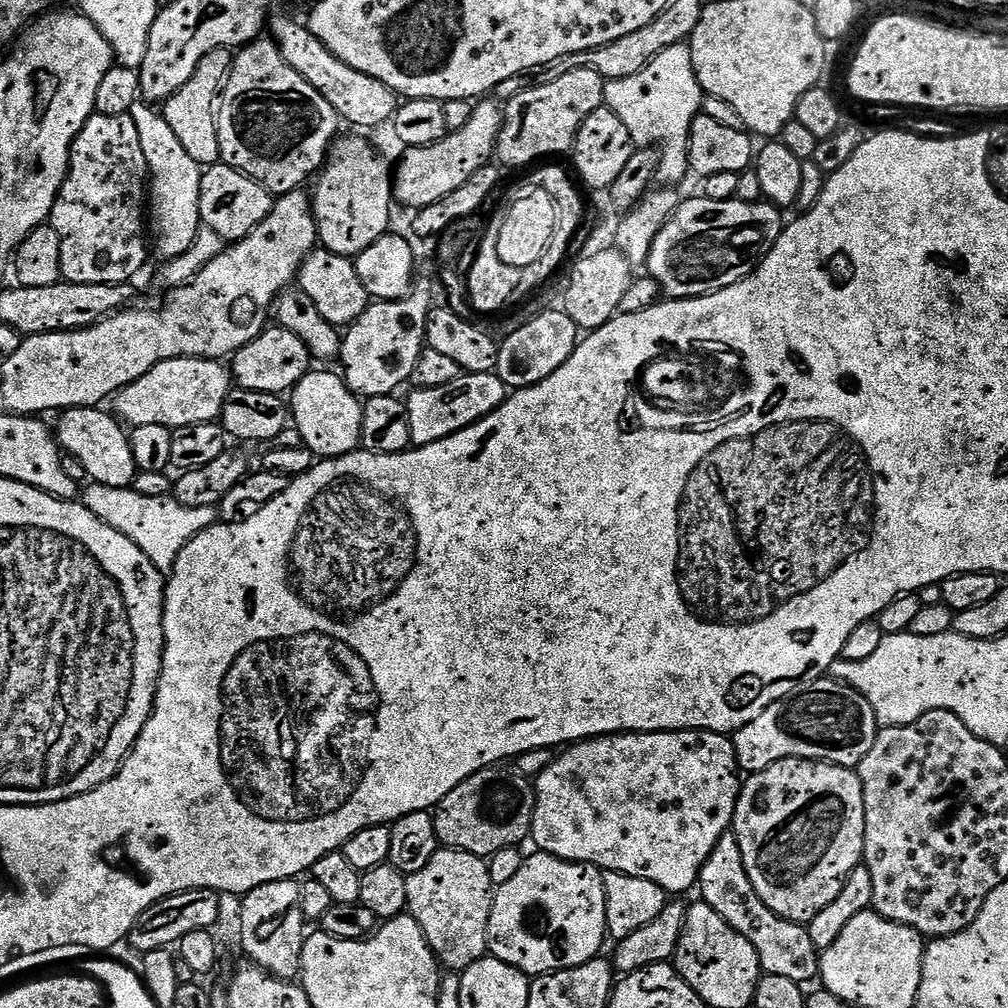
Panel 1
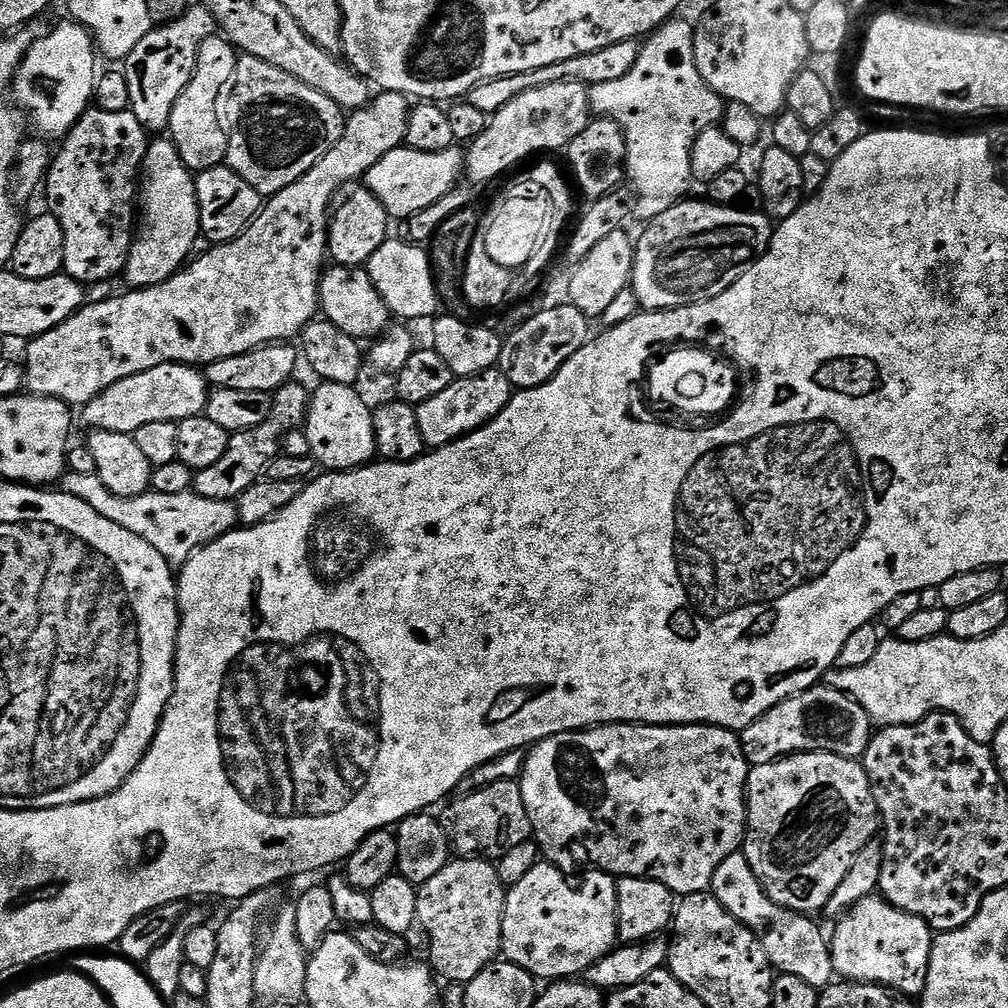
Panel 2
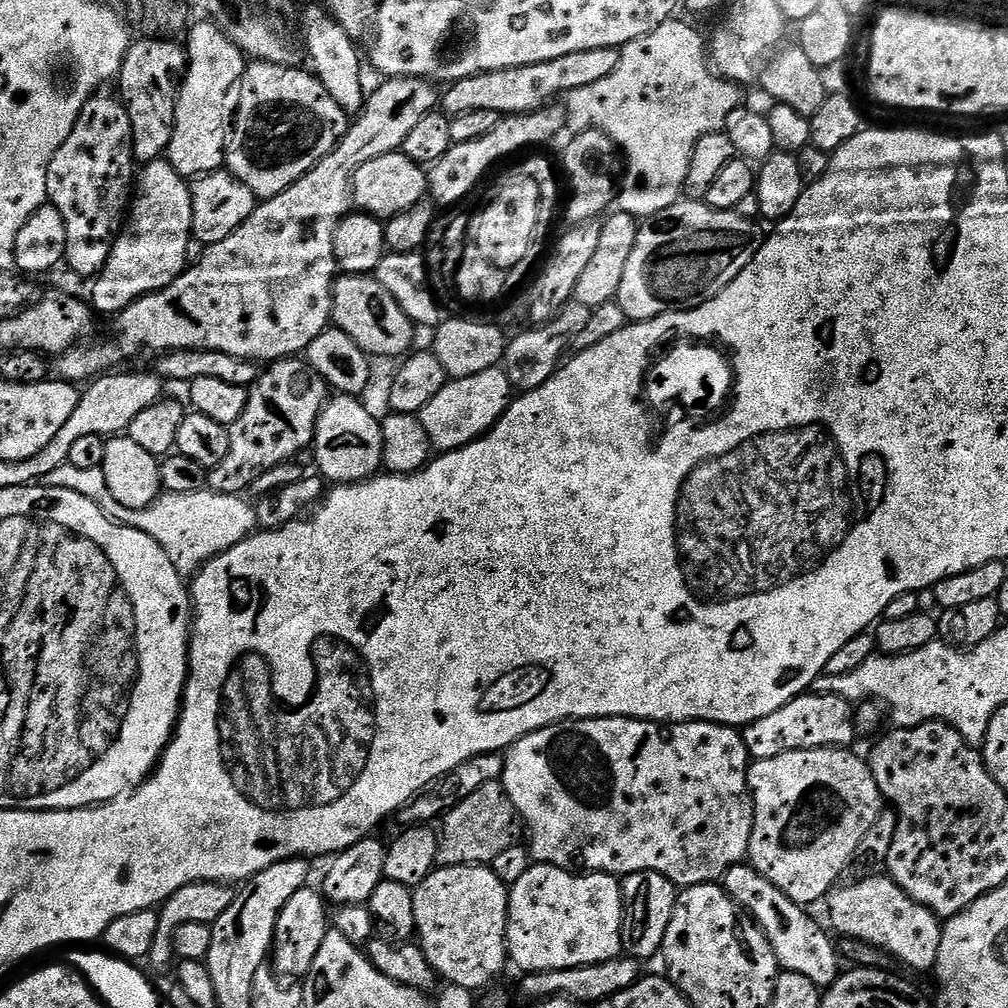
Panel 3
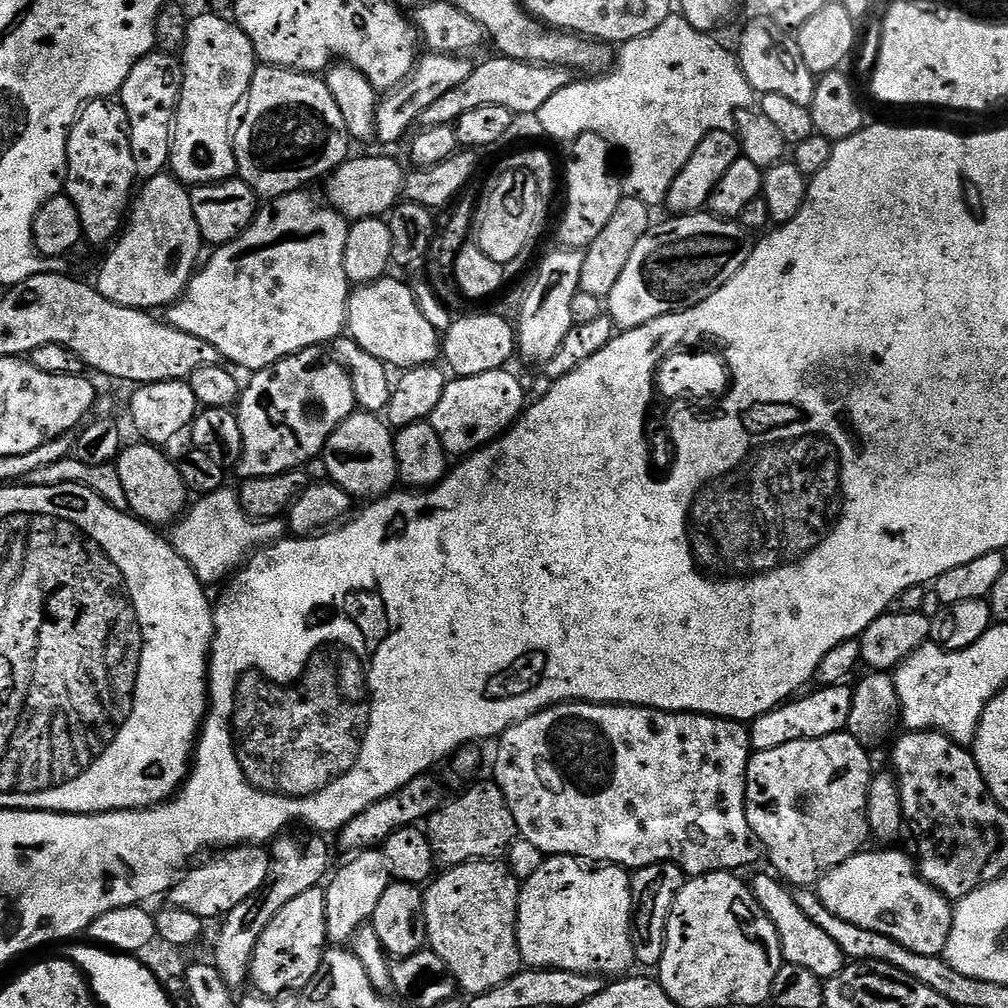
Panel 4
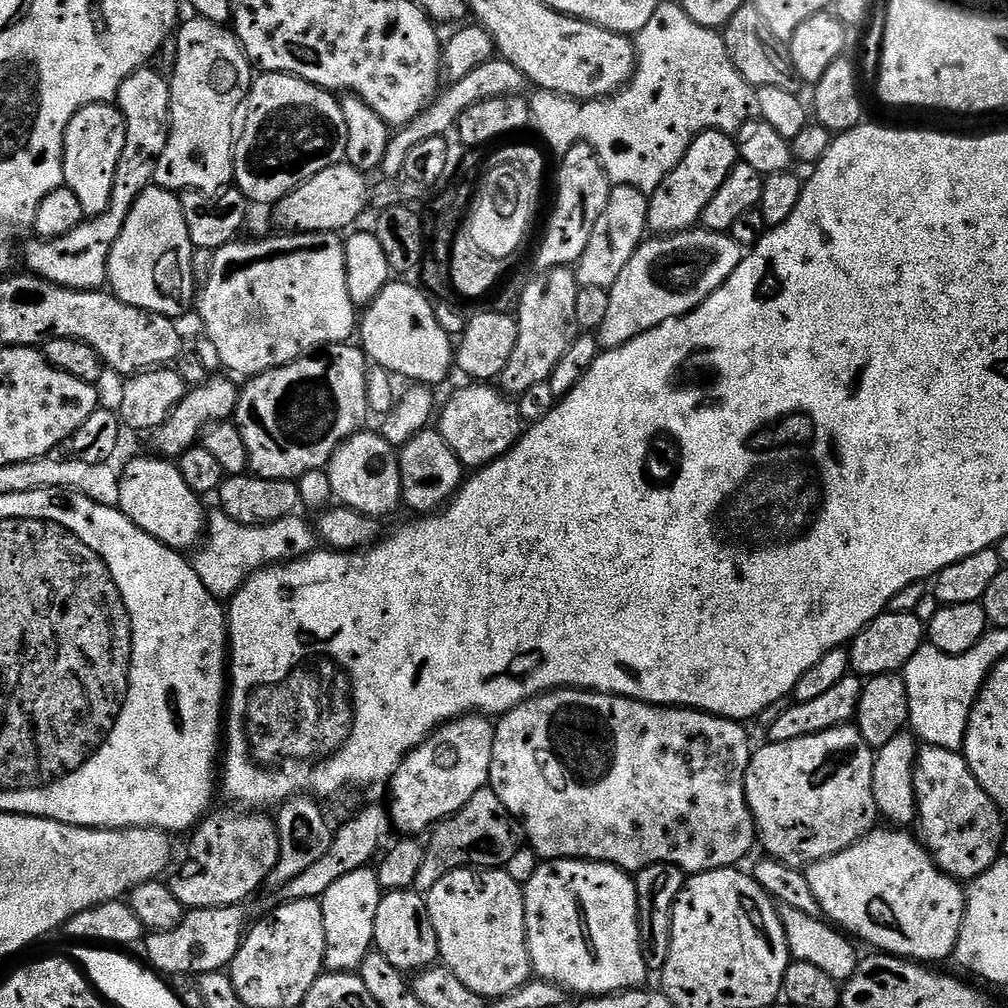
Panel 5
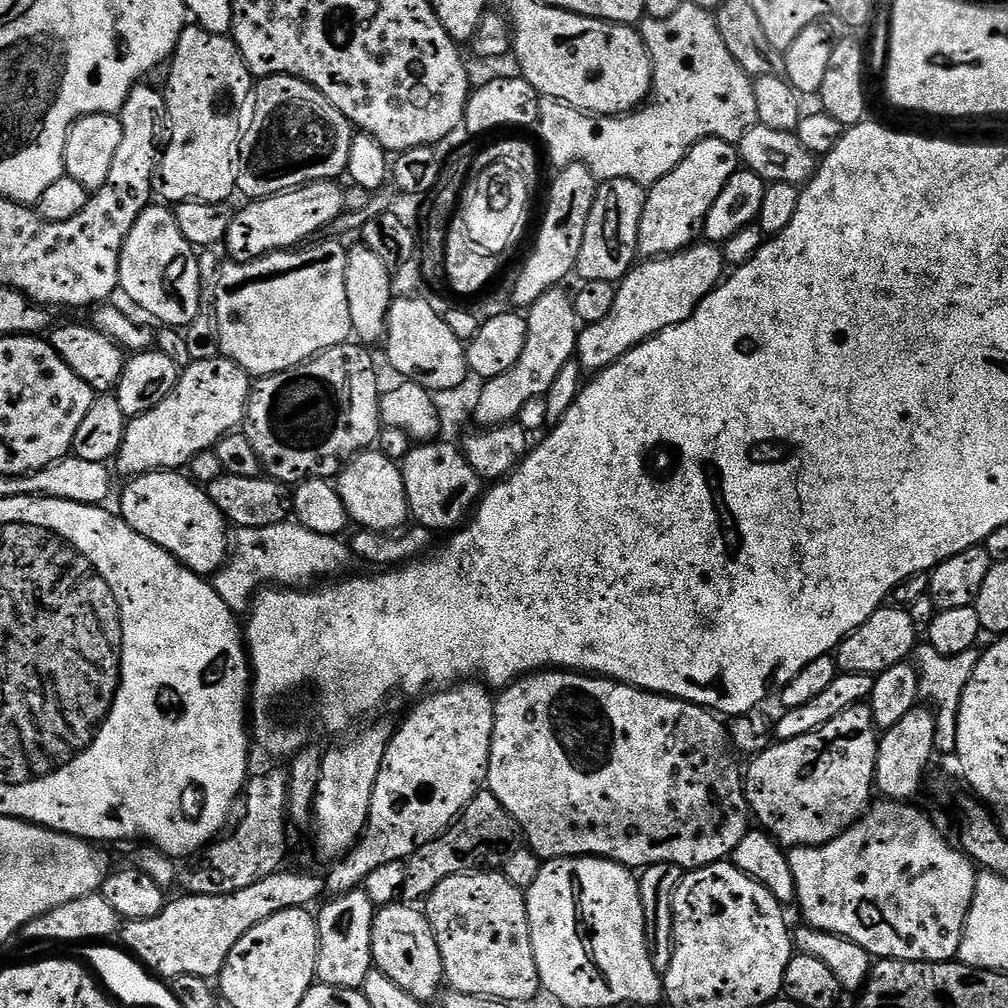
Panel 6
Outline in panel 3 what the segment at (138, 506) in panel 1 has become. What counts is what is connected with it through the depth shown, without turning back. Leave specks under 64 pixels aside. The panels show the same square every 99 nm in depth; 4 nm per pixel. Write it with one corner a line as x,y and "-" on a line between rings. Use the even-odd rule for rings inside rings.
69,463
58,466
58,470
50,470
42,484
45,488
74,490
74,494
82,494
82,498
90,498
90,502
97,504
116,523
142,530
142,534
150,534
150,538
166,550
178,574
185,578
195,577
215,556
238,546
238,542
253,535
258,528
255,507
251,503
248,505
240,494
222,494
211,490
164,492
150,506
127,508
114,498
114,494
110,494
103,467
82,470

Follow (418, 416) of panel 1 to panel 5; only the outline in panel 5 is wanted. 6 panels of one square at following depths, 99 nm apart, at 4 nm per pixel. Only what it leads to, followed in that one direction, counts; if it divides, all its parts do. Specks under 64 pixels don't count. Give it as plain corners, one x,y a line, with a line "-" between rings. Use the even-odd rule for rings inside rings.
472,382
469,388
460,388
438,412
438,431
446,438
446,446
468,470
479,470
504,456
522,435
520,408
515,399
509,398
499,387
488,382

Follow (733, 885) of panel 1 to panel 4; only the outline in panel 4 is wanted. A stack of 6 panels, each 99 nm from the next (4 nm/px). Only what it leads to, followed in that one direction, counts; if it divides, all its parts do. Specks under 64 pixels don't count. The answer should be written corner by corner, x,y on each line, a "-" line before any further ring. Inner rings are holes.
775,875
756,876
750,880
752,897
762,906
762,910
774,922
774,930
778,930
780,939
780,949
784,952
787,963
794,966
802,966
806,970
811,970
813,974
818,974
818,978
828,981
832,977
843,971
846,965
846,957
842,950
838,950
838,942
833,942
806,914
802,914
800,907
796,905
793,893

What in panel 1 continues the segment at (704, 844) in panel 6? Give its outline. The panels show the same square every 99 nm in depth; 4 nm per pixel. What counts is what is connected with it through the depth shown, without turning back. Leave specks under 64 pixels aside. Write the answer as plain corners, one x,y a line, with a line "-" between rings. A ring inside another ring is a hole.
689,730
686,732
621,732
611,736
597,736
591,740
581,740
571,746
565,747
550,762
550,766
546,766
546,770
542,770
542,774
535,777
534,787
536,789
536,805
534,806
534,818
532,819
532,830
530,833
531,843
536,843
535,847
541,852
557,856
563,860
568,860
571,864
593,864
595,868
601,869
604,872
621,872
622,874
630,874
634,878
646,878
646,882
654,882
658,886
662,886
662,890
669,894
675,892
688,892
697,887
700,871
706,862
706,858
710,858
710,854
714,850
714,846
718,846
718,842
724,833
732,827
732,819
736,813
736,803
740,797
740,789
742,787
742,773
740,765
736,763
736,748
732,745
731,739
722,732
701,732
699,730

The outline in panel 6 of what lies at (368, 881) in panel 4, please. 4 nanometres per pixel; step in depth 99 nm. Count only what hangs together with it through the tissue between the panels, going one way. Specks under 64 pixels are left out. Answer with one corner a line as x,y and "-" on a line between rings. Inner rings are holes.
362,890
347,892
344,896
329,899
327,902
329,904
321,912
318,912
316,922
320,931
316,979
321,984
329,984
335,988
363,989
366,982
366,974
374,971
372,963
372,918
374,906
370,902
370,898

